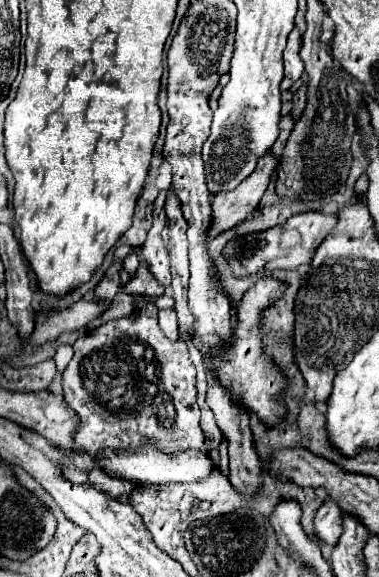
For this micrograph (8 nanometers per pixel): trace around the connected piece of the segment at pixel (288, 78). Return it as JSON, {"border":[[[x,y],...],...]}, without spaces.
{"border":[[[294,29],[284,49],[284,79],[280,83],[280,91],[288,91],[298,81],[302,71],[304,71],[304,65],[300,59],[300,33],[298,29]]]}

